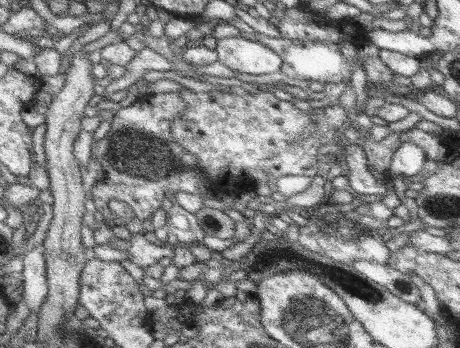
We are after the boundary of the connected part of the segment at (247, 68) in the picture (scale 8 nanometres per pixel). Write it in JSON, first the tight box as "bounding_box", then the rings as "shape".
{"bounding_box":[217,37,282,76],"shape":[[[225,37],[217,41],[218,61],[227,68],[259,76],[282,69],[282,58],[268,46],[244,37]]]}

